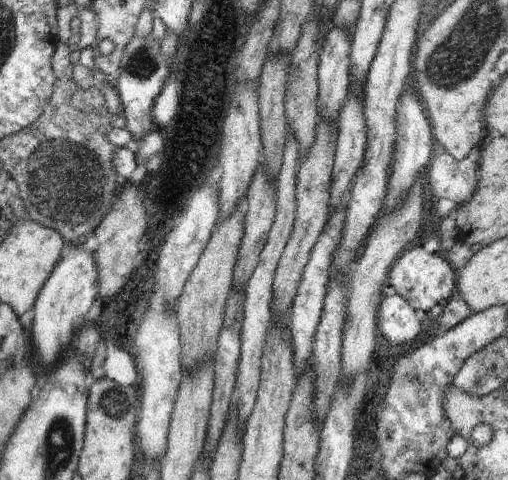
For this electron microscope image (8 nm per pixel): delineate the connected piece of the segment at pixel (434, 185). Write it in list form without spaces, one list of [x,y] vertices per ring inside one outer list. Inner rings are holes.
[[[449,152],[434,156],[426,170],[429,187],[437,199],[449,199],[456,207],[463,205],[478,188],[478,161],[472,154],[456,160]]]

